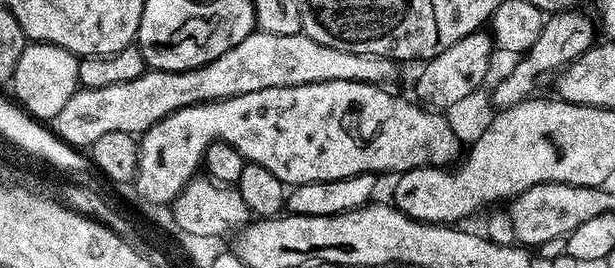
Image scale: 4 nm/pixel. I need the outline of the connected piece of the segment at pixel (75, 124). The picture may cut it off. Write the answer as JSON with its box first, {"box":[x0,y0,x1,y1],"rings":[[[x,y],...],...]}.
{"box":[52,73,162,147],"rings":[[[143,73],[134,81],[116,83],[112,87],[79,88],[68,103],[64,103],[60,115],[54,117],[52,129],[69,145],[89,147],[100,135],[108,135],[108,131],[141,135],[158,122],[158,113],[162,113],[162,109],[150,101],[150,77]]]}

